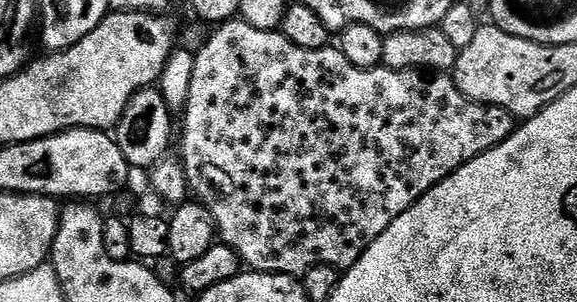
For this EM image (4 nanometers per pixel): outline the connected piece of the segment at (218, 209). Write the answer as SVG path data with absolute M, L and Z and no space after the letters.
M242 19L224 21L216 29L199 53L194 54L192 82L189 83L186 108L181 113L183 142L179 149L183 153L179 153L190 192L200 197L196 198L211 214L218 240L229 246L248 270L257 273L284 273L287 277L298 278L318 265L332 265L340 271L350 269L384 233L389 223L393 223L393 219L401 216L410 205L466 161L500 145L517 128L516 118L510 113L495 105L470 101L461 90L455 88L454 80L447 75L432 75L421 69L358 69L349 63L349 59L345 59L337 47L309 51L289 43L282 31L257 31L257 27L249 27L249 23Z

